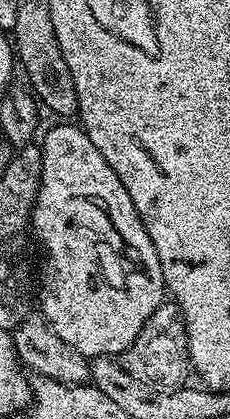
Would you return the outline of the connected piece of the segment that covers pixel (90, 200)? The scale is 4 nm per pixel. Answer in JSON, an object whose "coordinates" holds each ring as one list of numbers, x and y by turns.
{"coordinates":[[74,123,58,124,60,125,52,128,40,141,43,151,42,179,39,183,35,206,32,208,31,228,35,238,37,235,45,255,48,256,48,262,44,265,44,310,42,310,42,316,58,336,66,339,66,343,70,343,70,347,74,347,84,354,85,358,112,357,124,353,126,347,130,347,130,343,134,343,134,339,138,339,138,331,142,331,146,319,150,319,150,315,154,315,154,311,164,304,166,290,162,275,162,263,158,263,158,251,154,251,154,243,150,243,150,235,130,199,126,187,122,187,122,179,118,179,118,175,114,175,110,163,106,163,106,159,102,159,98,147,94,147,94,143,90,143,90,139,81,126]]}

